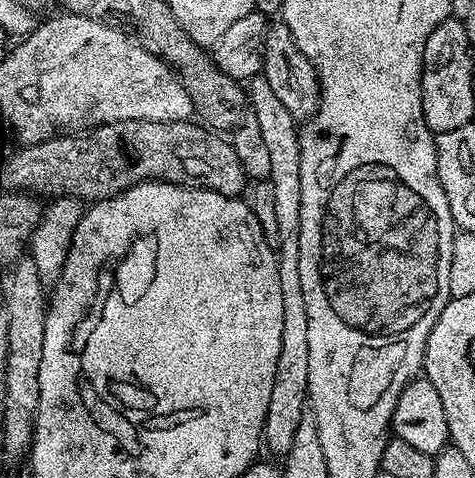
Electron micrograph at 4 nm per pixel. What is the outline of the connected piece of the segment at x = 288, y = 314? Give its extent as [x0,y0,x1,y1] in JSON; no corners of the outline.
[248,74,310,458]

